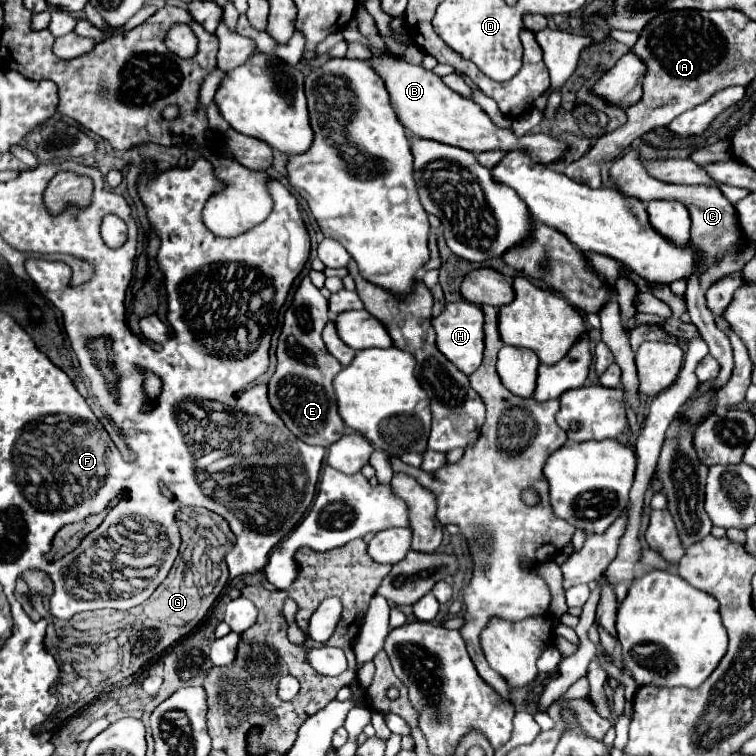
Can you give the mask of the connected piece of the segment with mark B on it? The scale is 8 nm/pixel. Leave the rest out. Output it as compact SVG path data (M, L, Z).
M362 4L356 10L356 18L360 22L362 34L372 44L372 48L370 48L372 62L370 64L384 80L392 106L396 106L396 114L398 114L400 122L404 124L404 128L408 132L412 132L412 136L436 140L436 142L456 146L456 148L464 148L474 154L486 152L486 150L502 150L502 152L524 150L534 162L540 162L540 164L552 164L558 158L562 158L564 154L568 154L568 150L570 150L568 142L554 138L550 134L538 132L538 134L516 136L512 128L496 126L490 120L490 116L474 100L464 98L462 94L448 88L442 82L442 78L438 78L434 72L428 72L422 66L412 66L404 58L394 58L392 54L388 54L388 50L384 50L384 42L380 40L378 30L376 30L374 18L366 12L366 8Z

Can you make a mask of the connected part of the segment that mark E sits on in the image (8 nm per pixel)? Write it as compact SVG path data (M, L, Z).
M306 276L296 294L292 306L286 310L284 328L278 340L278 368L268 382L268 398L276 414L284 420L288 430L306 444L328 448L340 436L344 436L344 422L338 414L332 380L342 370L342 364L328 354L322 328L328 322L328 300Z

